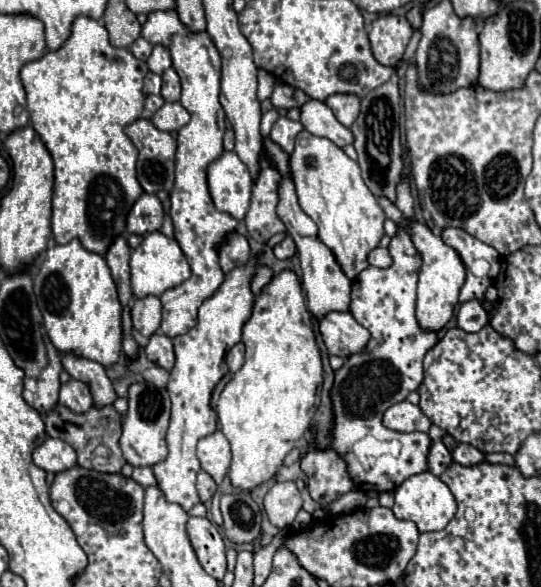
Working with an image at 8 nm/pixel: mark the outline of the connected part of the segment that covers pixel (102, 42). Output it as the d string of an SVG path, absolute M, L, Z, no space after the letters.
M80 16L74 22L72 36L60 50L48 52L44 58L28 62L22 68L30 124L54 160L52 234L58 244L78 238L86 250L104 256L110 242L126 232L128 212L144 190L136 178L138 150L124 134L124 126L141 117L144 106L142 80L146 74L146 62L134 58L130 50L114 48L108 42L106 28L88 16Z

